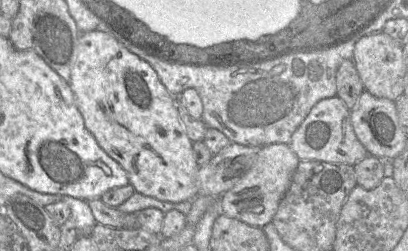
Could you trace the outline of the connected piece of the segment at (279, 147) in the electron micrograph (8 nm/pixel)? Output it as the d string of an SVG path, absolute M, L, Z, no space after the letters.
M274 143L258 148L250 169L231 189L220 196L221 212L250 226L262 228L272 221L300 161L289 144Z

